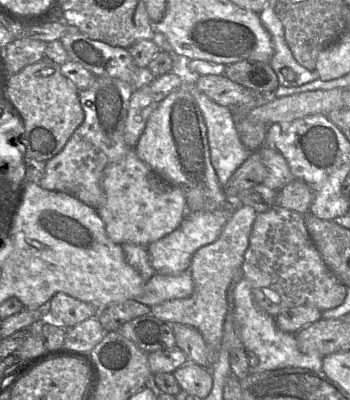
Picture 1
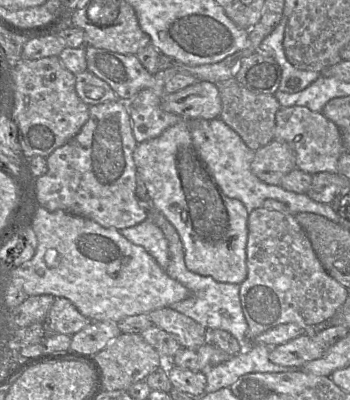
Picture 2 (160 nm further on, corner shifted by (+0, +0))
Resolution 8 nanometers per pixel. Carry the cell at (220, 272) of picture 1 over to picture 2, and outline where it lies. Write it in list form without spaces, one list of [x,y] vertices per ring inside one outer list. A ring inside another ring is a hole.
[[[179,122],[166,129],[160,136],[138,143],[133,158],[138,179],[147,188],[151,208],[162,213],[180,237],[187,269],[201,276],[210,276],[217,282],[240,285],[247,277],[246,245],[249,212],[240,200],[228,198],[222,192],[206,160],[194,144],[187,123]]]

